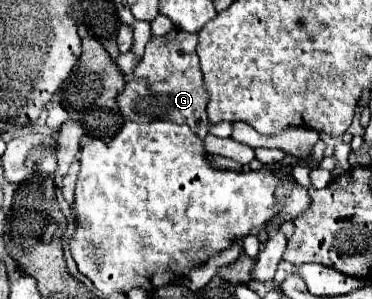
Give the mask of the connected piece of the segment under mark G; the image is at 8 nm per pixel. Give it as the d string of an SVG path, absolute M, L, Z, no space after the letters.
M174 30L164 36L156 36L146 44L144 58L134 70L134 78L126 84L124 92L118 96L118 106L126 120L132 122L154 122L166 120L176 124L186 124L200 138L208 134L208 90L204 86L204 76L200 72L196 54L198 36Z

